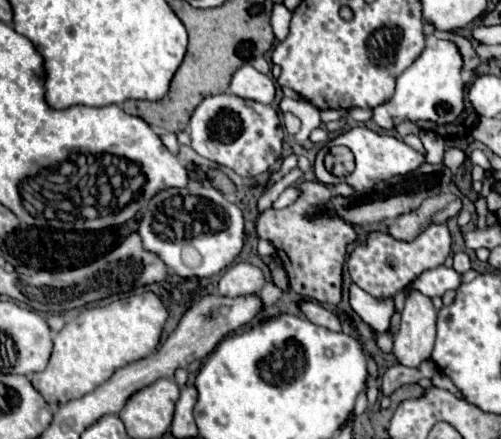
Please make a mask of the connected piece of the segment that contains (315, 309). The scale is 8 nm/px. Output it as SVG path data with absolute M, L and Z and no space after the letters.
M302 300L302 302L300 302L300 310L302 310L302 314L304 314L312 324L318 324L318 326L330 328L330 330L334 330L334 332L340 332L340 330L342 330L340 320L338 320L330 310L322 308L318 302Z

